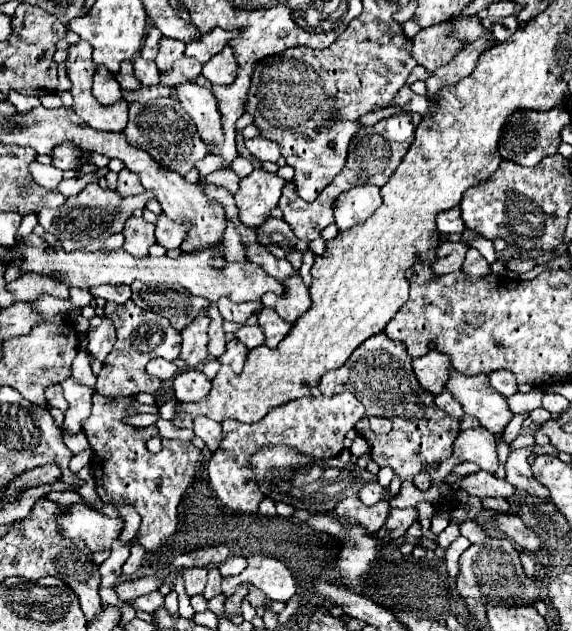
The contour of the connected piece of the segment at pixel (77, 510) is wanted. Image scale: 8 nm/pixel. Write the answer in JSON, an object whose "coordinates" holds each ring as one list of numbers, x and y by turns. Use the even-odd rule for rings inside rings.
{"coordinates":[[71,504,67,512,57,516,57,532,65,540,81,538,91,552,103,552,111,548,111,542,121,534,123,520,109,518,85,504]]}

